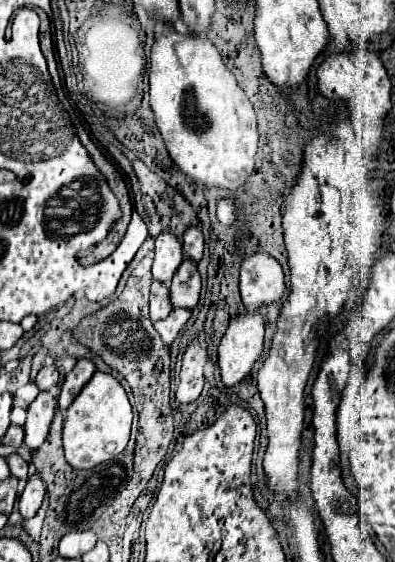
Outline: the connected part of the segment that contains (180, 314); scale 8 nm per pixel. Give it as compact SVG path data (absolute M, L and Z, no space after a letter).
M173 308L171 316L155 322L155 328L159 330L165 346L171 346L171 342L175 340L175 336L179 334L179 330L185 326L185 322L189 320L191 310L189 308Z

